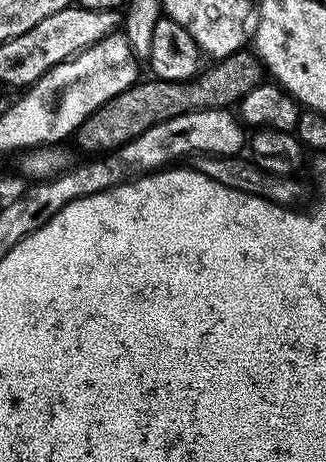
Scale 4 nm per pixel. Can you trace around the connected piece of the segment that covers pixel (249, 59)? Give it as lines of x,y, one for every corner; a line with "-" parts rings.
242,48
229,57
218,59
206,67
190,80
165,81
149,78
149,81
138,81
117,96
113,96
106,104
101,105
80,125
73,140
85,152
103,154
112,152
125,143
129,143
135,136
142,135
149,127
162,123
163,120
173,119
175,116
185,115
195,110
218,110
228,109
238,105
240,100
251,92
252,88
262,85
265,78
265,69
256,53

